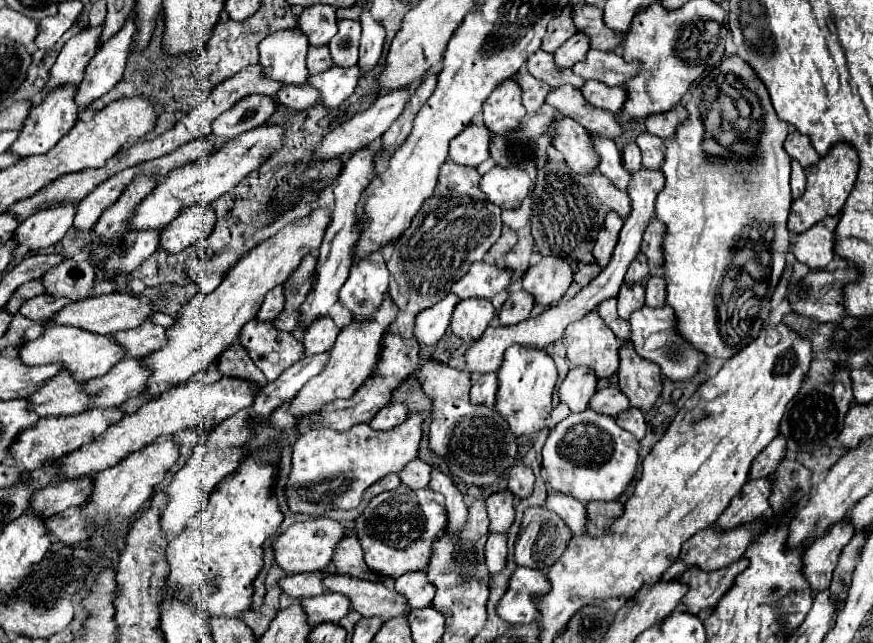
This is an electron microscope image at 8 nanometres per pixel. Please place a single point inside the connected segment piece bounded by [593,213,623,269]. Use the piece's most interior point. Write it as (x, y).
(606, 240)

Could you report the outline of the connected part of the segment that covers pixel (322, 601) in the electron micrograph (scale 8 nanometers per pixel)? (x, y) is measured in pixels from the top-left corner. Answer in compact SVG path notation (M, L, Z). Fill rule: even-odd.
M325 593L319 597L309 597L309 599L301 599L301 603L313 625L323 621L337 623L341 617L345 617L351 611L349 597L341 593Z

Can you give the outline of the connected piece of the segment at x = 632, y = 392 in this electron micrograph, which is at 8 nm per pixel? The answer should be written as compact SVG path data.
M631 343L619 349L619 387L629 397L631 405L649 413L661 395L661 369L639 357Z

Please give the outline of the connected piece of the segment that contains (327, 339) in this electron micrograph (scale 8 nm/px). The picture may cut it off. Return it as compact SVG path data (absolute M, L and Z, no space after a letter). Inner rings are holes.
M319 317L309 327L305 327L301 335L301 343L305 347L305 355L329 351L337 339L339 327L335 327L331 317Z

